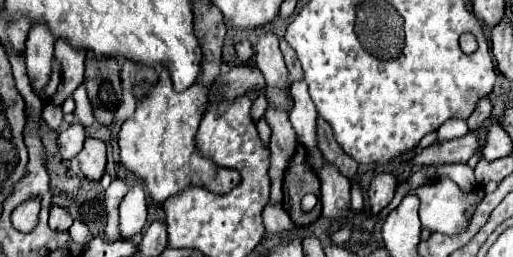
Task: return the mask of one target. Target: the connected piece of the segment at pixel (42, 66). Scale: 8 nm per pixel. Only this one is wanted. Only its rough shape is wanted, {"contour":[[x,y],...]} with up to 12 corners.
{"contour":[[34,23],[24,51],[34,93],[50,79],[54,37]]}

